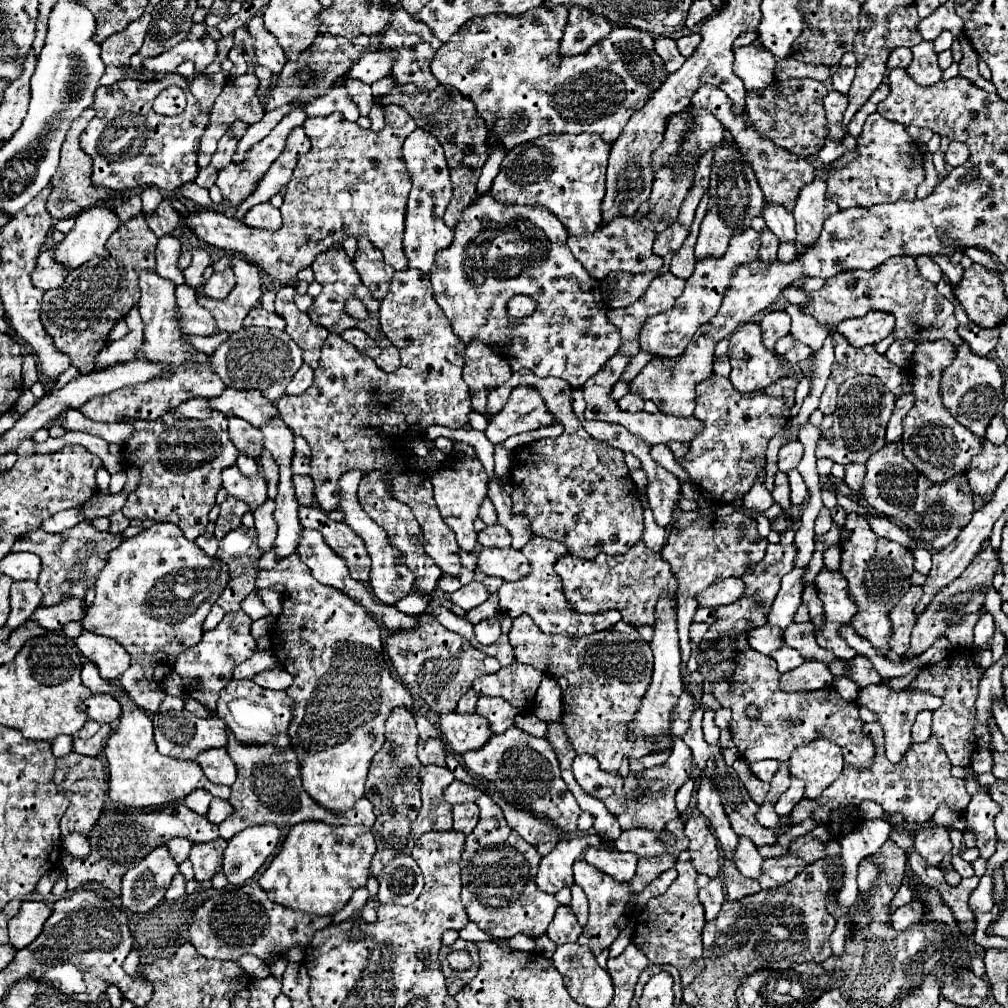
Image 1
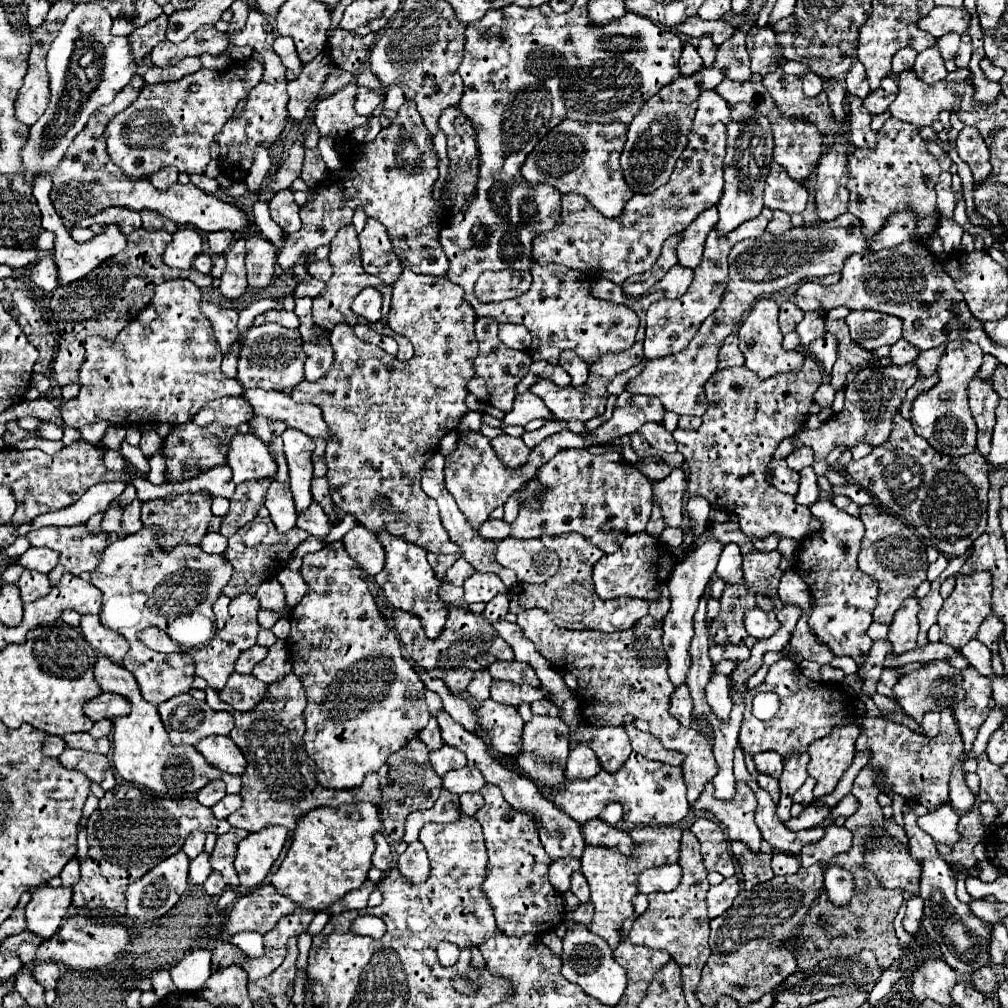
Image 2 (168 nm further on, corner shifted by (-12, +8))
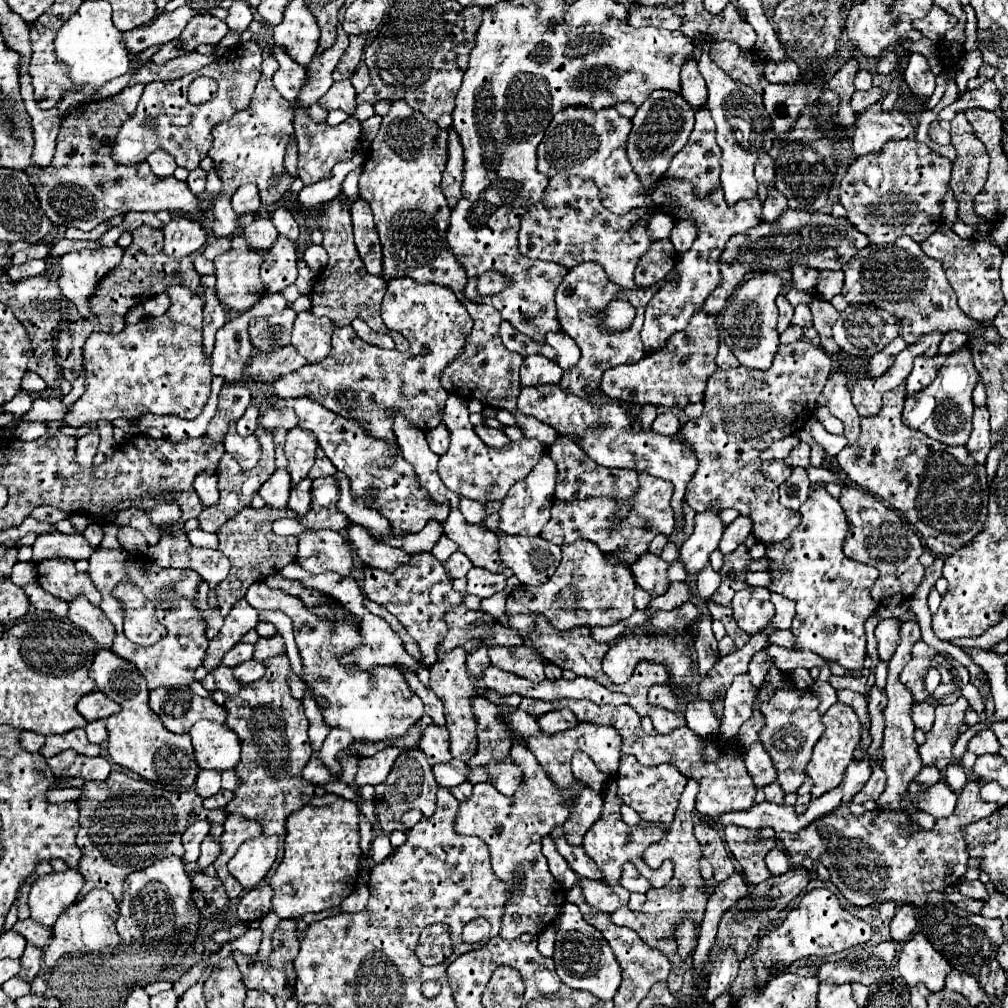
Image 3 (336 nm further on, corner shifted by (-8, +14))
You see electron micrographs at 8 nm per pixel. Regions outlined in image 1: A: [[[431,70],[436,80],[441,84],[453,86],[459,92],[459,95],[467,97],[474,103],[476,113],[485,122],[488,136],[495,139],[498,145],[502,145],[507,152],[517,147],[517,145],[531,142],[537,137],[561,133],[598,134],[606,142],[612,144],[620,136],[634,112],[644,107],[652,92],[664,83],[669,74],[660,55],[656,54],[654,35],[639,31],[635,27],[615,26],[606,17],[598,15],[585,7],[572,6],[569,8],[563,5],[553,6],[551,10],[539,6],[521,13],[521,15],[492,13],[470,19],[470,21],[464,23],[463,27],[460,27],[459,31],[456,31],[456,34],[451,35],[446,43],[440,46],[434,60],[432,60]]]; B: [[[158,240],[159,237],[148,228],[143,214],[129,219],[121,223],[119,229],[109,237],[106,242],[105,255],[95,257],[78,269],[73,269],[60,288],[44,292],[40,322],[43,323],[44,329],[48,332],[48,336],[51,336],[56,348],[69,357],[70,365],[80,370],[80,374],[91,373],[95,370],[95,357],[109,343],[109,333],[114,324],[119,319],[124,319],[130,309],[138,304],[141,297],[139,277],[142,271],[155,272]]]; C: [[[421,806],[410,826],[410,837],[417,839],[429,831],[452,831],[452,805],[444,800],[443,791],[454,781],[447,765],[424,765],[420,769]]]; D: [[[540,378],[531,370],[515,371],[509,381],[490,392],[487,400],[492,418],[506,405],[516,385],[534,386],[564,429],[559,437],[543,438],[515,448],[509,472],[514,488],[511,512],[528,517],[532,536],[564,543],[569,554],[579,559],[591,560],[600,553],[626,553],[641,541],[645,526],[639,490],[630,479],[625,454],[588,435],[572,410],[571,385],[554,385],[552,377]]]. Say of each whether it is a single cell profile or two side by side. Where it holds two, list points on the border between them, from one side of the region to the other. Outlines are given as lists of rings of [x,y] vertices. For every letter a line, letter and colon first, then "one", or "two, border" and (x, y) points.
A: two, border (569, 8), (559, 40), (558, 53), (560, 55), (582, 53), (600, 40), (614, 25)
B: one
C: one
D: one

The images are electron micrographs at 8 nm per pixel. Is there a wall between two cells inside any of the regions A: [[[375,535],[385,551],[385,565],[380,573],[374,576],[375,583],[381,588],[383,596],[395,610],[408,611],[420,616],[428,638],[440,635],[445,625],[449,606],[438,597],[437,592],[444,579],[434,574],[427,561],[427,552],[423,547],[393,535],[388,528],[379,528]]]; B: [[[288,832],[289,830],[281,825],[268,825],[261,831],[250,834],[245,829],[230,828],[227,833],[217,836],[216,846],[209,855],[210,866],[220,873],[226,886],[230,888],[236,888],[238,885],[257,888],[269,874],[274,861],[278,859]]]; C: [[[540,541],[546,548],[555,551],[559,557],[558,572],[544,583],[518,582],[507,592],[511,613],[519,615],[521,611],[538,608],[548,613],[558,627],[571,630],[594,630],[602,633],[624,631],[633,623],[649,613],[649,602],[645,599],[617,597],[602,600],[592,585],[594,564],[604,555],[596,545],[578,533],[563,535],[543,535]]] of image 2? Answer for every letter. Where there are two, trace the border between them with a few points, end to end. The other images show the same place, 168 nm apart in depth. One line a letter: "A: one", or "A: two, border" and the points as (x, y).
A: one
B: two, border (249, 834), (237, 845), (233, 861), (239, 884)
C: one

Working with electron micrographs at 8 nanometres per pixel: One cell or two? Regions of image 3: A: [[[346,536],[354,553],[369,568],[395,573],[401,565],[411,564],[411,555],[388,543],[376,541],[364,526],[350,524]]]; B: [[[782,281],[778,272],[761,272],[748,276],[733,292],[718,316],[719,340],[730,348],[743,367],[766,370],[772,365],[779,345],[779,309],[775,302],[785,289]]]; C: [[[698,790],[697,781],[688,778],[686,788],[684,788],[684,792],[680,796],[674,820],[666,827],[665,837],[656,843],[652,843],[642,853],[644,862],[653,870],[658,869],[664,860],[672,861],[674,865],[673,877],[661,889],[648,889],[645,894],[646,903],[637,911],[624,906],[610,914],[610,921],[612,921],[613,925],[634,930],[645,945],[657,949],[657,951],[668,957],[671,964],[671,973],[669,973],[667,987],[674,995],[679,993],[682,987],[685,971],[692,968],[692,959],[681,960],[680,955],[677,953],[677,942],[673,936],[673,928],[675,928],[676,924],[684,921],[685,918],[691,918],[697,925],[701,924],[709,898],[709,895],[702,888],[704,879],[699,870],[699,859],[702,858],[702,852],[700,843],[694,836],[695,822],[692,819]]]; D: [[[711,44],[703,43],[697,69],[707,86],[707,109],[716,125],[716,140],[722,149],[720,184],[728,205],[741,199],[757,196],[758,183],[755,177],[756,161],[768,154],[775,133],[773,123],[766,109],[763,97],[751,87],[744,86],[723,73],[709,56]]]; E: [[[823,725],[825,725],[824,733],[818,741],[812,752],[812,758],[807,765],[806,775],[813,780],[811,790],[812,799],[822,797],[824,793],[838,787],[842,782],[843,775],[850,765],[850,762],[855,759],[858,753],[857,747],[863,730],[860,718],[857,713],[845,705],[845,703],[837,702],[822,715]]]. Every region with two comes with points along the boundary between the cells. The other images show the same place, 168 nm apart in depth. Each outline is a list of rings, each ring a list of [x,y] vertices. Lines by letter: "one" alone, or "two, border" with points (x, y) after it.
A: one
B: one
C: one
D: one
E: one

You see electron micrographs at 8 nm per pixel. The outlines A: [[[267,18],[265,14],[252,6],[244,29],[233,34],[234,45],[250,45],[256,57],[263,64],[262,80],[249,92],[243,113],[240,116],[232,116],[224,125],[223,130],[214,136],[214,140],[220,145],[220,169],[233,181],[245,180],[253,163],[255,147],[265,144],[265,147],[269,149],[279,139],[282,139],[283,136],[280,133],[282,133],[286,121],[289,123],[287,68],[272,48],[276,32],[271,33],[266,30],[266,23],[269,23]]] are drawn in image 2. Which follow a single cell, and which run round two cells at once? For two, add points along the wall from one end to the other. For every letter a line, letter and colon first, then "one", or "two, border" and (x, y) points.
A: one

